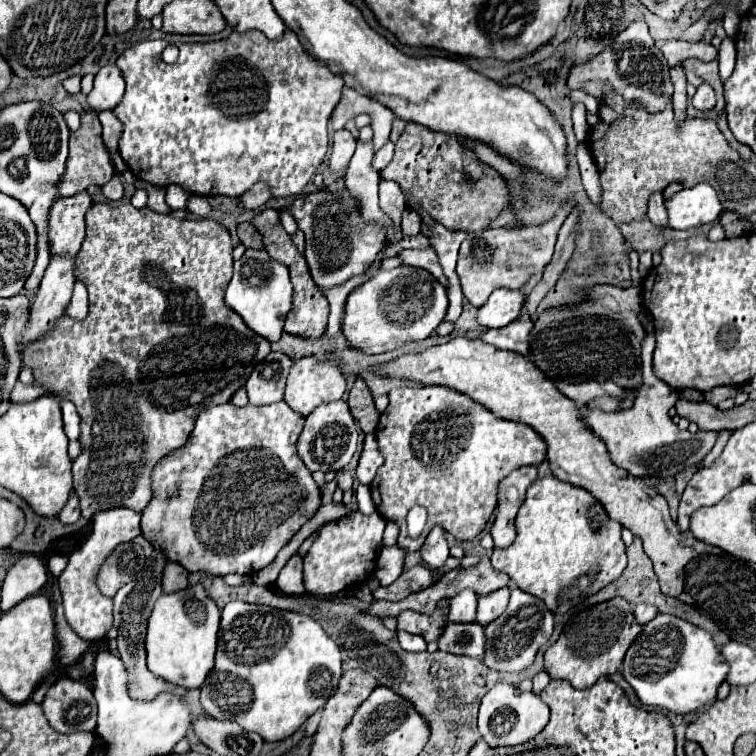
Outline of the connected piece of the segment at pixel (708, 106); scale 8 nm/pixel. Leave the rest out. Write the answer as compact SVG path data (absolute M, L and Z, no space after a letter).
M705 82L705 84L701 84L699 88L697 88L697 94L693 96L693 106L697 108L697 110L701 110L701 112L709 112L709 110L713 110L715 108L715 92L713 92L713 88Z

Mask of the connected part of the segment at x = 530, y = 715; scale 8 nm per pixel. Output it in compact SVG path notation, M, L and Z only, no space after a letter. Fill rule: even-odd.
M497 684L491 688L481 700L479 708L479 730L481 738L497 748L497 746L515 746L535 738L549 722L549 706L533 692L521 692L513 688L513 684Z

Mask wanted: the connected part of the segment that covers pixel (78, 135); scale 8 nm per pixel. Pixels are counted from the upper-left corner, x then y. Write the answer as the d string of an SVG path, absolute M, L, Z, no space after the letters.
M83 108L81 110L81 126L77 132L71 132L69 138L69 158L67 158L67 166L63 172L63 178L59 180L59 194L57 198L69 198L75 196L83 190L87 190L89 186L103 186L105 182L109 182L115 174L115 168L111 164L111 156L103 144L101 138L101 124L97 120L97 112Z

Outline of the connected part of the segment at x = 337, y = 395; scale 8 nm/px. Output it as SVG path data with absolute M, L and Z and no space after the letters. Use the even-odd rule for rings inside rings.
M299 358L293 362L289 378L287 378L287 388L285 388L285 402L289 404L291 410L295 410L301 416L311 414L319 404L325 402L335 402L341 400L347 390L347 382L343 372L339 370L337 362L333 358L319 360L319 358Z

